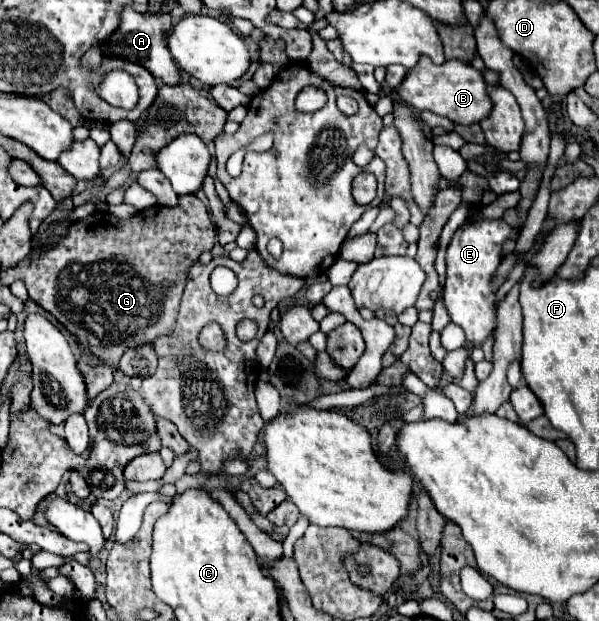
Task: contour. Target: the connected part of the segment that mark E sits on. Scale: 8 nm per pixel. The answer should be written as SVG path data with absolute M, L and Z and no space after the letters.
M487 220L483 222L463 222L445 252L445 262L447 262L447 278L445 278L445 288L443 288L443 302L445 308L451 316L451 322L463 328L467 340L473 346L479 346L485 338L493 334L495 328L495 290L489 286L499 262L501 262L501 242L505 238L515 236L517 232L503 220Z

